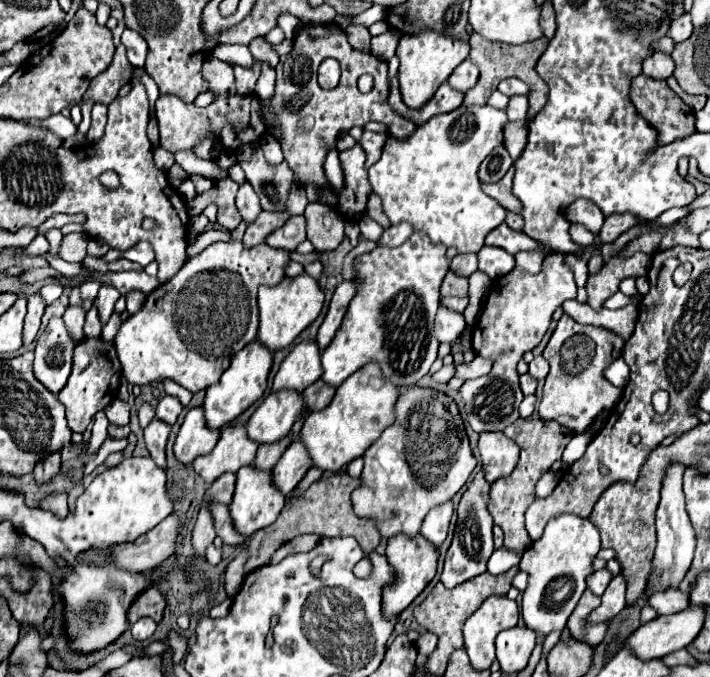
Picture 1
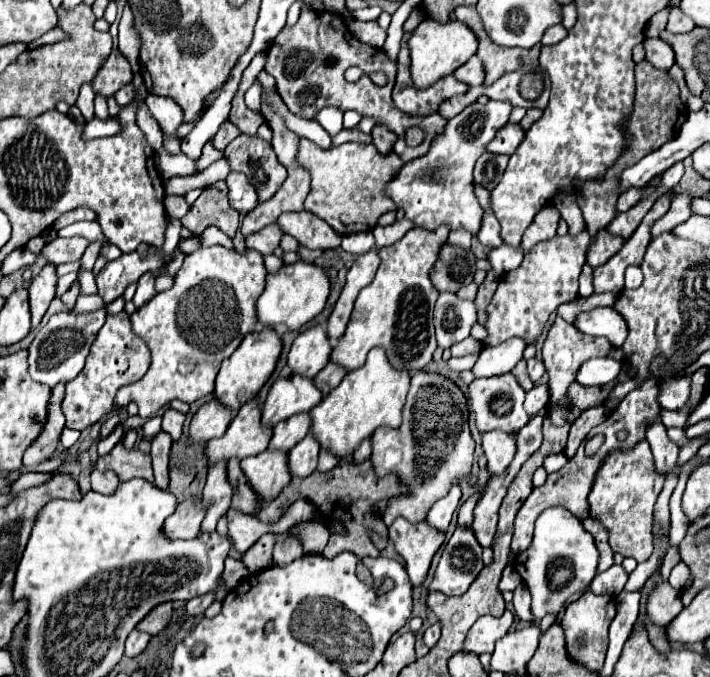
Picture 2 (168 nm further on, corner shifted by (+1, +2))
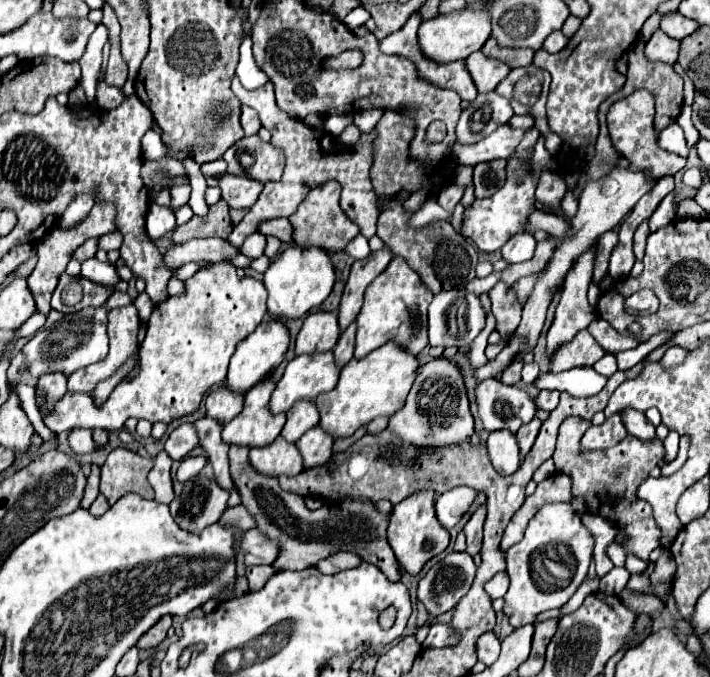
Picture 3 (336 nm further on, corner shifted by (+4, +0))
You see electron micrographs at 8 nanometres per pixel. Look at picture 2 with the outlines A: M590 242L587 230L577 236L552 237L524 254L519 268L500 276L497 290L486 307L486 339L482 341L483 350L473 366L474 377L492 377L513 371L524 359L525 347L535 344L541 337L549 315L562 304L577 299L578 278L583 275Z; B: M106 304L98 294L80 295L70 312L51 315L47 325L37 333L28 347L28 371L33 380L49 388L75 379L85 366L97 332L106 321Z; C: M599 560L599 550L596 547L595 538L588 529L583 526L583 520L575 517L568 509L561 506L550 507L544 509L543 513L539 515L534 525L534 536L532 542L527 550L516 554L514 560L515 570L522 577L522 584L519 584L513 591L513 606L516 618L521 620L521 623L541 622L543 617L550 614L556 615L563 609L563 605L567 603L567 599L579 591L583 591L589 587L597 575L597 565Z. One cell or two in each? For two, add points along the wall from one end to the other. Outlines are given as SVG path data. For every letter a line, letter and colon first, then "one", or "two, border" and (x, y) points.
A: two, border (527, 344), (519, 336), (512, 336), (496, 345), (483, 346)
B: two, border (104, 308), (97, 308), (82, 314), (69, 312)
C: two, border (522, 584), (526, 587), (529, 594), (529, 610), (533, 617), (533, 622)

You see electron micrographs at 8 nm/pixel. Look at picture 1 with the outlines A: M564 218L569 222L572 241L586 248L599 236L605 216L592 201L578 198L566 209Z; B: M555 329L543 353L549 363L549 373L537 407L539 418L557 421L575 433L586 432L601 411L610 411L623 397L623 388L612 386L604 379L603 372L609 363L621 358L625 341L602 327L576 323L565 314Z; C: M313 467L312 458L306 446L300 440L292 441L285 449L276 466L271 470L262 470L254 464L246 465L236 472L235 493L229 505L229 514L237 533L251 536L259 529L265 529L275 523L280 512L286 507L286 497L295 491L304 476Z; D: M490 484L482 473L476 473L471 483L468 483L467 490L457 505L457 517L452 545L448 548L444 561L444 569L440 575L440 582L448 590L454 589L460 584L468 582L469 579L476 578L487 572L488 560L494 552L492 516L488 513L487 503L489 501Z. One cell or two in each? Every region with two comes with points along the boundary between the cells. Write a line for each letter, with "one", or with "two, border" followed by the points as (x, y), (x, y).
A: two, border (569, 224), (583, 224), (595, 235)
B: one
C: two, border (271, 470), (274, 485), (286, 496)
D: one

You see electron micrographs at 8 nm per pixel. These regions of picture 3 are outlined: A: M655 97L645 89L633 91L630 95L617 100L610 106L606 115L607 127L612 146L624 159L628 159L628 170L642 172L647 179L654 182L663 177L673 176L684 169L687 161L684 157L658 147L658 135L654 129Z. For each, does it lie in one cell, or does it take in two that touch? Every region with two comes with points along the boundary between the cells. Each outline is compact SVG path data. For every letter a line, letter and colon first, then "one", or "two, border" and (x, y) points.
A: one

